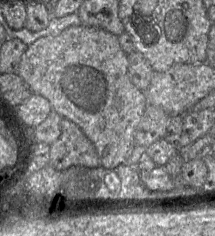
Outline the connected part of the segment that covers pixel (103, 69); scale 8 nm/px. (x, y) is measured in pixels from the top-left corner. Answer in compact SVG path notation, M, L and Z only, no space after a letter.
M70 26L59 35L41 37L28 45L21 57L17 74L33 94L46 98L52 110L82 130L94 145L102 167L113 169L127 163L135 147L136 127L148 102L145 92L139 90L130 80L128 55L121 48L118 36L97 27Z

